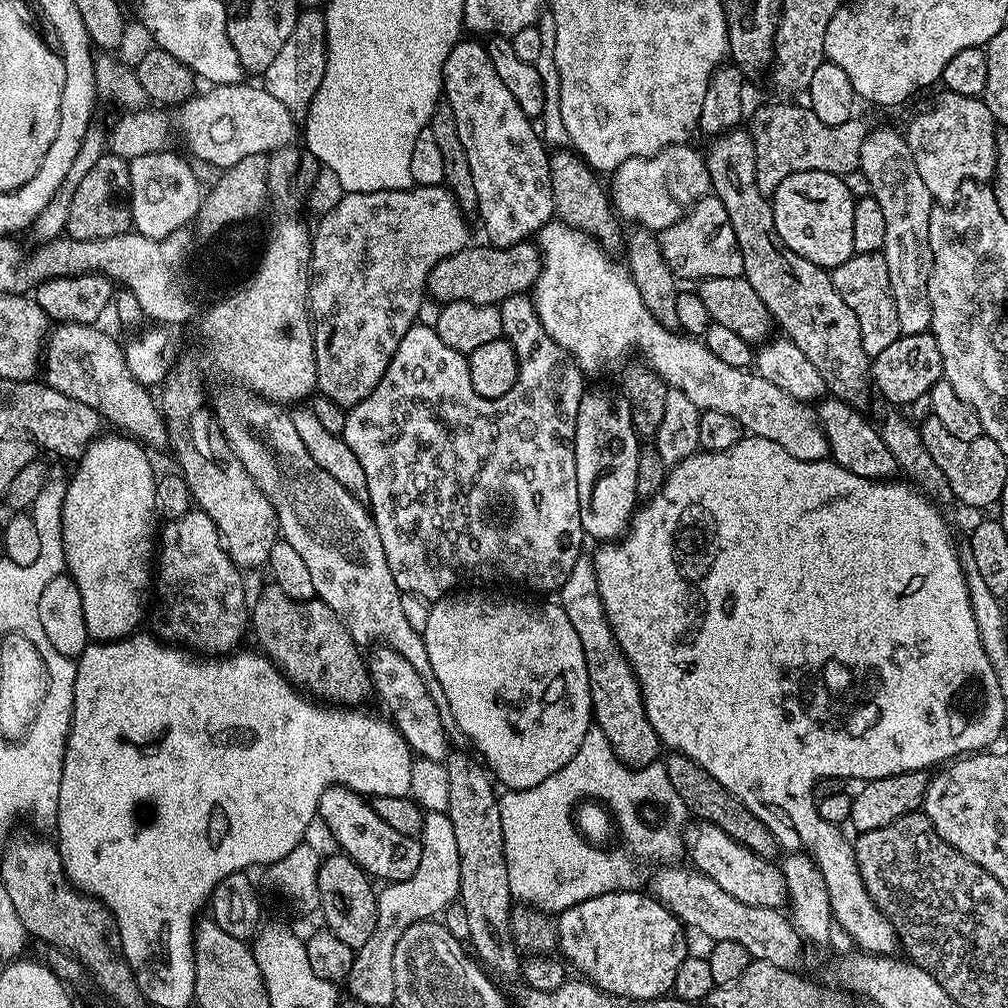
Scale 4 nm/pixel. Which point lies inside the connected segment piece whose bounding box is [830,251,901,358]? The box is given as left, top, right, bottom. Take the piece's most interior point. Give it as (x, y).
(863, 281)

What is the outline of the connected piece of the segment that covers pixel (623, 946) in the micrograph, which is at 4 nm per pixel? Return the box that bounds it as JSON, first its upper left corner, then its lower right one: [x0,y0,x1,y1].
[555,891,690,1000]

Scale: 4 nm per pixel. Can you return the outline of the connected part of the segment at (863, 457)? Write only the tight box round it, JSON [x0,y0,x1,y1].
[818,398,898,482]

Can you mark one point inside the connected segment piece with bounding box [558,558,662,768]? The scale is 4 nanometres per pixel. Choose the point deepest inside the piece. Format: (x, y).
(618, 708)

